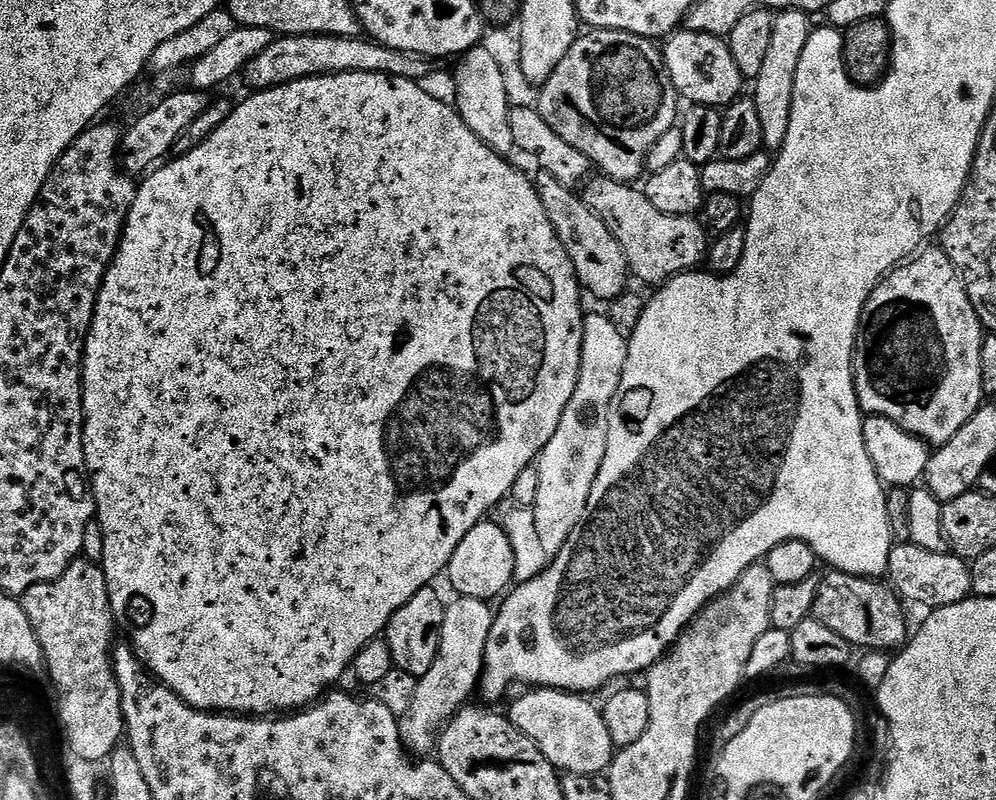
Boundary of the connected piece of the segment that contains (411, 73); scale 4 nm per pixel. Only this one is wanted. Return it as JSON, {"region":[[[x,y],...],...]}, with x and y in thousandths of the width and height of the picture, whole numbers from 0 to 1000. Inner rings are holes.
{"region":[[[283,45],[245,84],[243,100],[253,113],[281,113],[287,105],[308,103],[312,95],[372,93],[388,95],[398,103],[419,103],[428,98],[431,76],[424,70],[392,63],[361,45]]]}

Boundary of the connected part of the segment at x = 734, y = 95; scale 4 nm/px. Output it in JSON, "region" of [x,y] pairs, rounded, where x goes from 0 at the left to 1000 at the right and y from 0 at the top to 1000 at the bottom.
{"region":[[[681,38],[666,51],[665,64],[679,114],[692,131],[726,138],[744,124],[743,114],[749,109],[749,101],[741,78],[737,78],[730,49],[708,40]]]}

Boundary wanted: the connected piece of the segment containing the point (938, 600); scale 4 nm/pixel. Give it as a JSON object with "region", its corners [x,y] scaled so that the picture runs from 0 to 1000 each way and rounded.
{"region":[[[915,678],[907,679],[901,679],[897,684],[890,720],[895,734],[913,756],[925,755],[928,763],[951,763],[977,744],[976,711],[973,701],[963,700],[961,695],[948,688],[935,690],[926,688],[926,683]]]}

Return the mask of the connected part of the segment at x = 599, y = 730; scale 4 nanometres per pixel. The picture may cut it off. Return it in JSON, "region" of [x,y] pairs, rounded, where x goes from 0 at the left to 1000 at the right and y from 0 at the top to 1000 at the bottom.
{"region":[[[535,860],[523,864],[523,870],[508,890],[514,906],[543,940],[555,960],[571,970],[593,970],[609,966],[619,939],[618,929],[608,913],[605,889],[593,880],[593,874],[577,865],[561,865],[559,860]]]}

